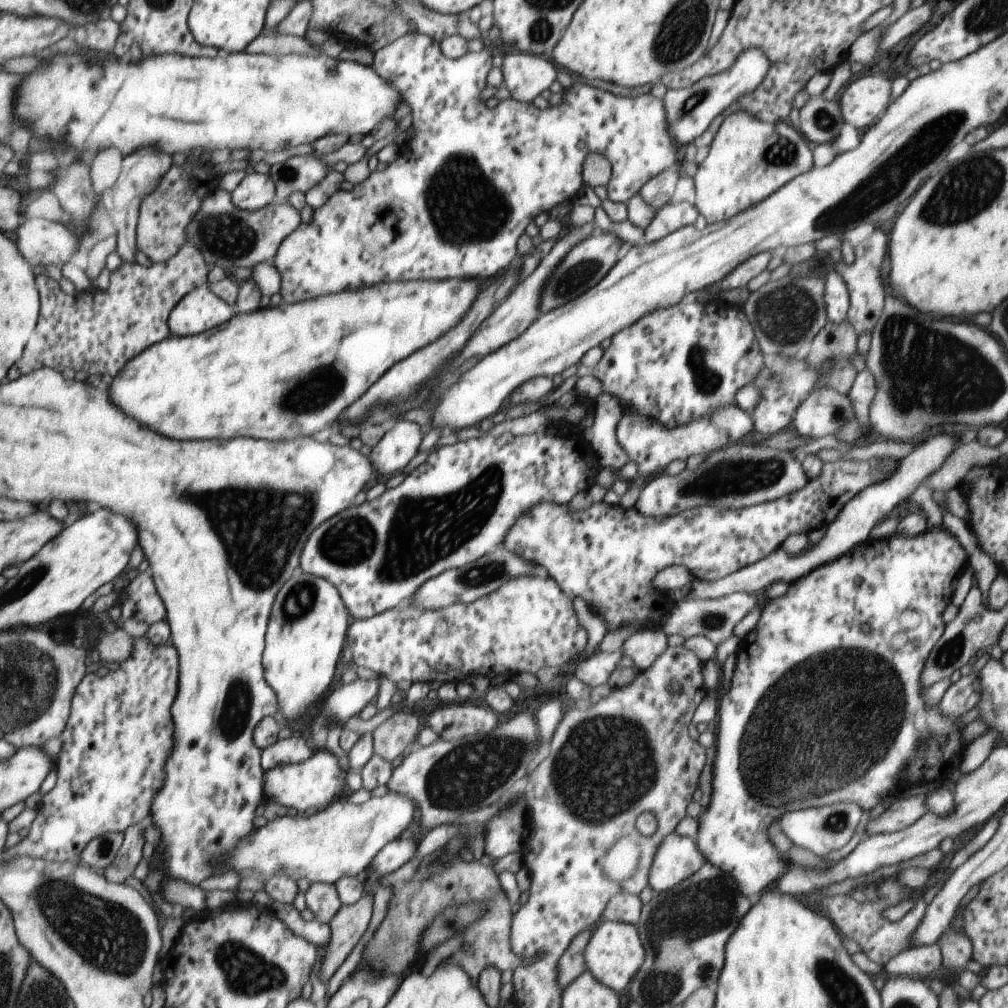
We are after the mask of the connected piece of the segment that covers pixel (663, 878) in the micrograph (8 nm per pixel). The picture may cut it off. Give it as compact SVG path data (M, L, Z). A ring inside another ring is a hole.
M676 831L656 846L652 860L649 886L655 893L670 891L673 886L690 878L707 862L695 839L680 836Z

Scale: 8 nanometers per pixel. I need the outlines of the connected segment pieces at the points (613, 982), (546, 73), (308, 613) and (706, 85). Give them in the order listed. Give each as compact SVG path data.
M605 920L604 924L597 925L584 950L584 962L586 962L587 970L608 988L615 989L616 992L622 992L630 984L632 976L642 968L644 960L646 960L646 950L642 946L637 926L624 924L624 922Z
M520 51L516 54L512 53L504 56L501 70L504 84L506 84L508 92L512 94L511 100L532 103L536 96L540 96L544 90L548 90L554 84L556 76L558 76L558 72L556 72L556 68L552 66L552 63L550 58Z
M302 567L280 591L275 610L272 612L272 626L269 627L267 634L266 664L268 664L268 682L279 694L281 719L286 717L299 719L304 710L308 710L309 704L319 705L320 700L326 700L328 692L332 690L332 684L336 682L338 666L350 638L349 610L341 590L332 581L307 573Z
M746 48L736 58L734 67L730 71L718 72L716 76L706 76L694 86L683 89L668 89L663 100L667 109L668 128L671 128L674 140L680 146L687 146L692 140L696 140L705 130L708 130L710 122L720 116L728 106L732 106L740 96L750 94L758 84L764 80L768 68L771 68L770 58L766 58L764 50L760 48Z

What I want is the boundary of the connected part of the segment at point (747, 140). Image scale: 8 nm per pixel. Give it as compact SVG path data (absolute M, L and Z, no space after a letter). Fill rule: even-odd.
M734 112L729 114L726 121L722 123L707 158L699 164L699 170L692 176L696 191L694 205L699 214L706 218L707 223L730 220L732 216L762 203L792 179L812 169L812 150L806 138L800 136L792 126L788 126L782 120L776 123L758 120L758 118L752 118L750 112Z

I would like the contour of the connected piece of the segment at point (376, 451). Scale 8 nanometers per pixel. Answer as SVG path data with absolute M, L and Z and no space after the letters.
M397 421L387 428L378 444L370 448L368 456L380 470L380 476L394 476L416 456L423 438L422 428L416 422Z

